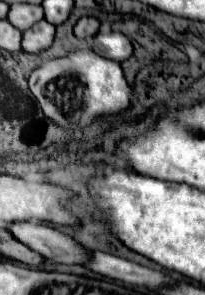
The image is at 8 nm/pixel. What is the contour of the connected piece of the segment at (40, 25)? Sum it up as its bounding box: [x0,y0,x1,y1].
[23,20,55,54]

